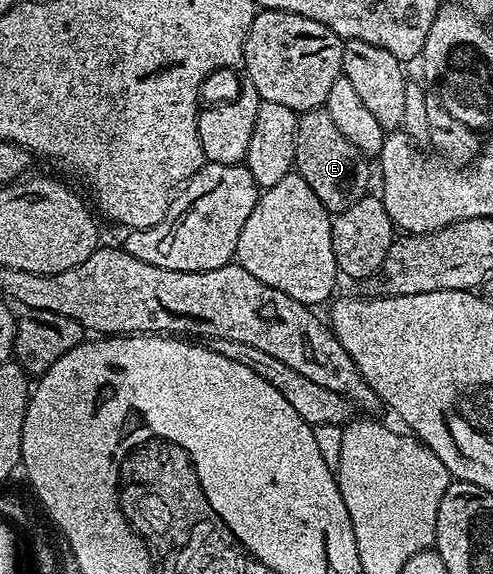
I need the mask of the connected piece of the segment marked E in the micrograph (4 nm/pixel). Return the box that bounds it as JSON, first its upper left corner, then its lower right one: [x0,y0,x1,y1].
[294,109,370,215]

